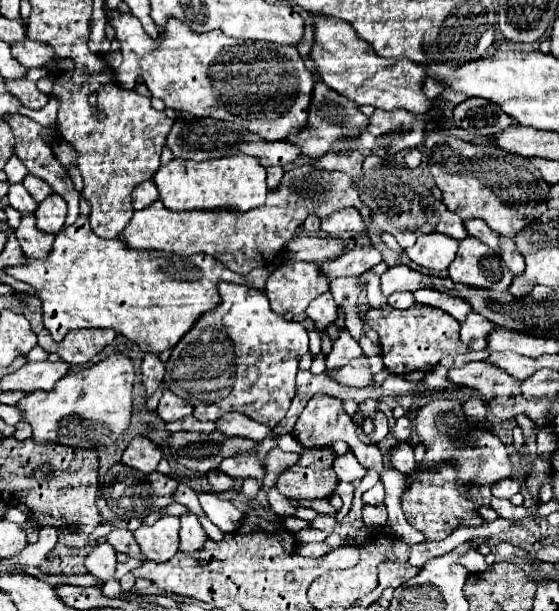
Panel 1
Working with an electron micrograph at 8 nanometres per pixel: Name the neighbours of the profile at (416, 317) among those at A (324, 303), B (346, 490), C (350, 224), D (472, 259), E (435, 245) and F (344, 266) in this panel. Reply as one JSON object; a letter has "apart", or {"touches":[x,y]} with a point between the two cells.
{"A":"apart","B":"apart","C":"apart","D":"apart","E":"apart","F":"apart"}

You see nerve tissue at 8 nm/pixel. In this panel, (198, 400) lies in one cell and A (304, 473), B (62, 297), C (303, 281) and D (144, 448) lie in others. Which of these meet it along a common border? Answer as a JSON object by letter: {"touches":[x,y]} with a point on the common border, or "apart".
{"A":"apart","B":{"touches":[218,305]},"C":{"touches":[269,305]},"D":"apart"}

